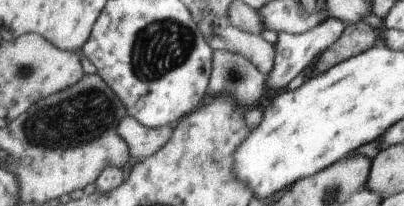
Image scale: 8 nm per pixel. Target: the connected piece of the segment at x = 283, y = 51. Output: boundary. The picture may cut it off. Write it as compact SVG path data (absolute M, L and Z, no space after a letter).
M329 16L326 20L322 20L318 26L312 28L312 30L302 34L279 32L277 42L275 43L274 68L267 76L268 86L274 88L274 90L286 88L287 84L290 84L300 72L306 70L314 62L314 58L318 54L322 54L328 46L332 46L345 30L346 24L342 20Z

